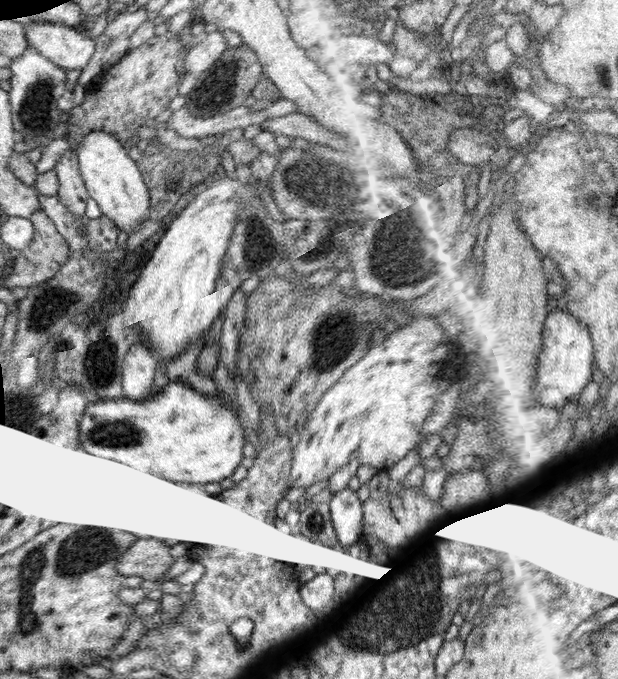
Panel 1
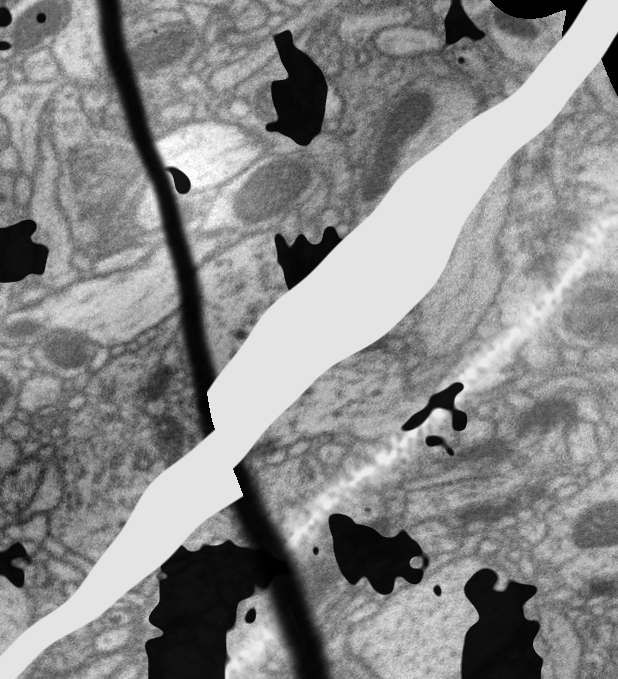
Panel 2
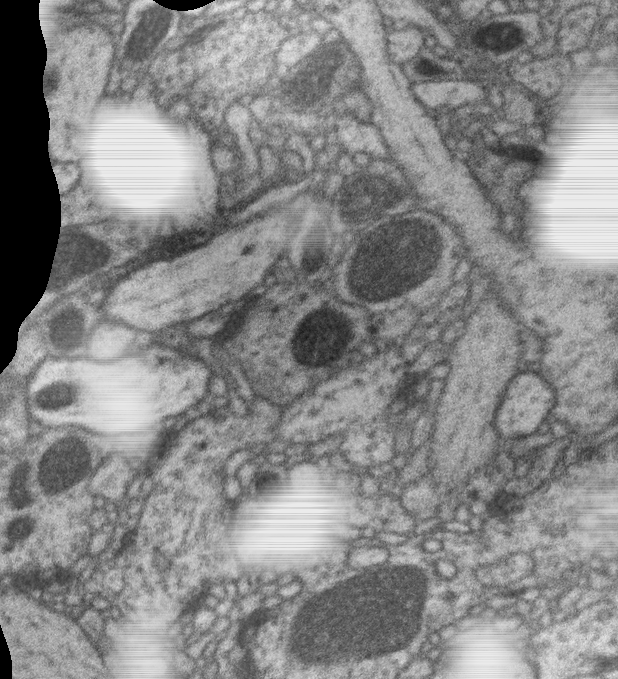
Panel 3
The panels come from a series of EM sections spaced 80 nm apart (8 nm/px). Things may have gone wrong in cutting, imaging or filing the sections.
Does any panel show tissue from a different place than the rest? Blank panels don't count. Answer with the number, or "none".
none

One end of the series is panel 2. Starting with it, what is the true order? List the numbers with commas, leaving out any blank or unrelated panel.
2, 1, 3

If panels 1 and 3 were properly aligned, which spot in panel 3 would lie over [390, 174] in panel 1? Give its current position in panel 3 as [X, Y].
[444, 207]

